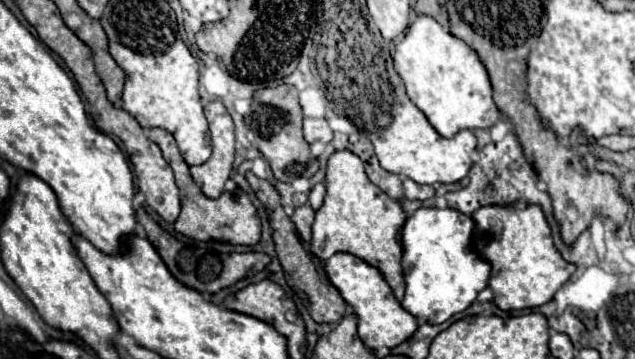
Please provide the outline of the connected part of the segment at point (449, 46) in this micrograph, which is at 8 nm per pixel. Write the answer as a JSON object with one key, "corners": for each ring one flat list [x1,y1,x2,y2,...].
{"corners":[[417,16,407,28,405,38,395,46,393,66,399,72,411,102,443,138,451,138,463,128,491,128,501,118,491,98,489,76,475,50,451,36,431,16]]}

